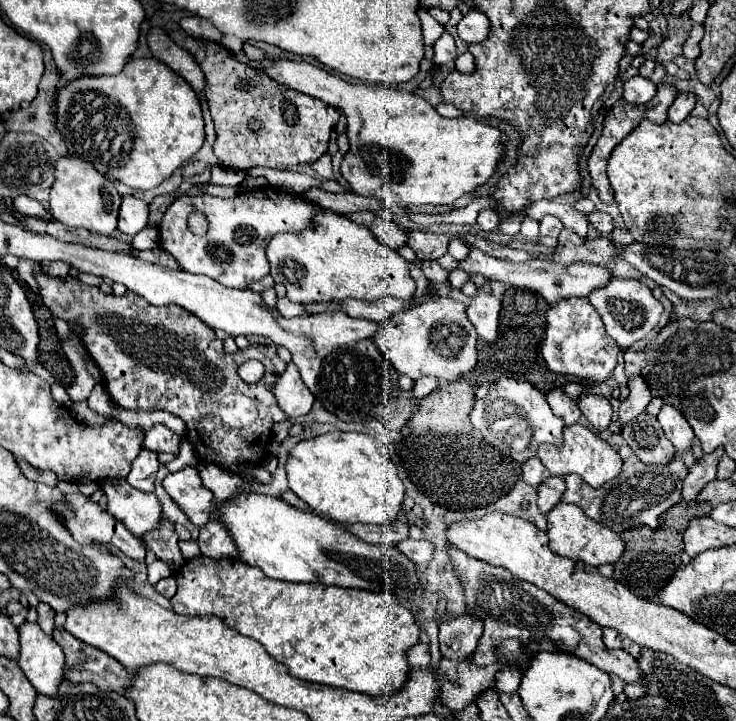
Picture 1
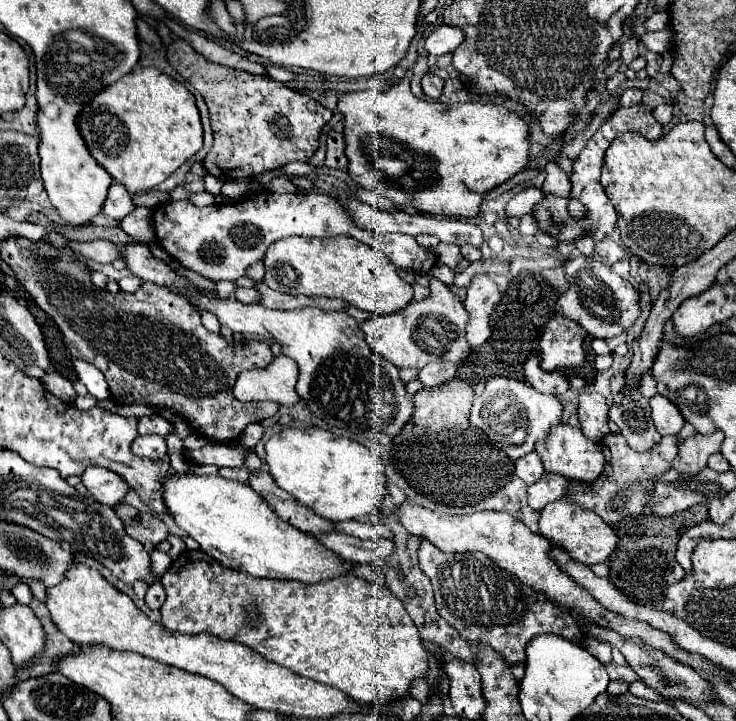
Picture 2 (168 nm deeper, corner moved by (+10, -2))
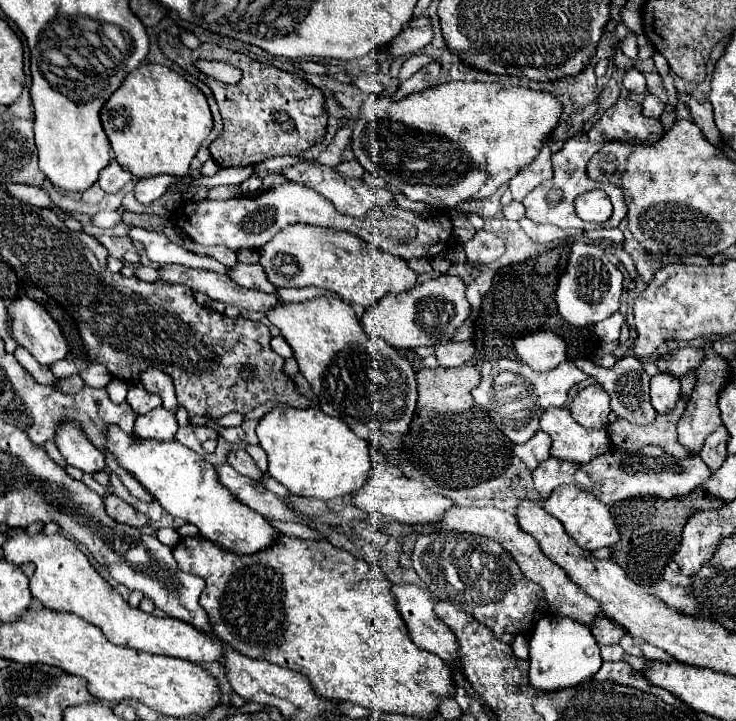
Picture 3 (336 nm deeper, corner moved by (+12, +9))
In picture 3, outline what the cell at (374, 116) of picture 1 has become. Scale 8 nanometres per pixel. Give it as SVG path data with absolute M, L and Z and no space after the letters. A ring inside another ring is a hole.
M446 82L410 94L400 102L390 102L380 96L370 98L356 120L352 150L368 172L404 192L408 200L420 200L436 208L454 208L464 200L488 198L502 184L508 184L508 180L536 158L544 140L550 138L558 126L560 116L562 102L552 92L502 86L498 82Z

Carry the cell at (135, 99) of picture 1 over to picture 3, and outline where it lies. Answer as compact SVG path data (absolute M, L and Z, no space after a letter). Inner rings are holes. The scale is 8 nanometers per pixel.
M148 62L140 64L140 68L124 80L104 104L100 118L114 158L136 178L156 174L186 176L192 158L214 126L208 100L194 84L166 66Z

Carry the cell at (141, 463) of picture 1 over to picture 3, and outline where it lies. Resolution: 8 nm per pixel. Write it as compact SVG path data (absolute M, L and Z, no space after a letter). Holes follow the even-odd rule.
M154 408L152 412L138 416L134 424L134 434L140 438L154 438L154 440L172 440L178 430L176 414L162 408Z

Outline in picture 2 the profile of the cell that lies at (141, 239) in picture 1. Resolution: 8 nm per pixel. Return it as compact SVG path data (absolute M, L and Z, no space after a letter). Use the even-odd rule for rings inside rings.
M138 207L132 211L126 219L122 219L120 227L134 237L138 243L150 245L154 239L154 227L152 227L152 209L148 207Z

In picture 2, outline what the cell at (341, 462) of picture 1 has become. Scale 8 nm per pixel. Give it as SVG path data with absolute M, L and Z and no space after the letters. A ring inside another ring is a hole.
M318 427L282 429L266 443L266 463L276 485L298 503L312 507L318 515L332 521L360 519L382 505L388 489L381 454L377 450L376 456L358 441L336 437Z

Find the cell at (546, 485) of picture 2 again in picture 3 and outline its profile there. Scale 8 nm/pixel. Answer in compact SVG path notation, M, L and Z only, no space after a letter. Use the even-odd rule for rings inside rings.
M644 446L636 452L608 450L600 456L596 456L590 464L574 464L574 462L566 462L566 460L550 456L542 464L538 464L538 468L532 472L532 476L534 476L534 488L542 496L542 500L546 500L556 486L572 484L572 486L578 486L586 492L592 492L600 502L610 506L618 500L632 498L632 496L650 494L650 496L672 498L672 496L688 494L696 486L700 486L708 480L710 470L706 468L706 464L702 462L702 458L698 454L678 460L678 458L666 454L658 446Z

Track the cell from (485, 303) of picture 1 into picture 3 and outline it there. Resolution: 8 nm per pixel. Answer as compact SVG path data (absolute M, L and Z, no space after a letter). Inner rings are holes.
M478 230L470 240L464 242L466 258L476 264L488 264L504 254L504 240L498 238L494 232Z

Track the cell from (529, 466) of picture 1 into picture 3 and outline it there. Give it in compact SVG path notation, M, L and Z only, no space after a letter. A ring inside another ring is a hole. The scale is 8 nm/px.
M538 430L536 436L532 436L532 440L524 442L524 444L518 444L514 448L514 454L530 468L534 470L540 462L544 462L548 456L550 456L550 446L552 446L552 440L546 432Z

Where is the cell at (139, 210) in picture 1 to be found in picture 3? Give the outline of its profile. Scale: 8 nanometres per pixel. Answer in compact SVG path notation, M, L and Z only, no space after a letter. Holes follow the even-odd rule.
M110 160L108 168L104 168L104 172L100 172L100 178L98 178L98 184L104 192L120 192L124 188L126 182L130 182L134 176L122 168L116 160Z

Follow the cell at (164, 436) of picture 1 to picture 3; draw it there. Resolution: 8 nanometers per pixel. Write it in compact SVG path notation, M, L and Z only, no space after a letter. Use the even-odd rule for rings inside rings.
M136 382L128 390L128 404L132 406L132 410L136 414L146 414L146 412L158 408L162 404L162 400L160 400L158 394L148 392L140 382Z

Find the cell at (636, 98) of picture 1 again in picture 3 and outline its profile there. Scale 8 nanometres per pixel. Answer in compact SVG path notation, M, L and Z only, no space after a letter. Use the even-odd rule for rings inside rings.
M630 68L624 76L624 88L632 94L644 94L646 92L646 80L642 76L642 72L638 72L636 68Z

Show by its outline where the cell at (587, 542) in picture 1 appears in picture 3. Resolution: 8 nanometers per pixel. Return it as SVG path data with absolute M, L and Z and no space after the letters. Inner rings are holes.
M560 486L554 488L550 498L544 502L544 510L548 510L554 518L558 518L564 524L564 530L568 532L568 536L572 536L580 548L588 548L590 552L602 546L612 546L620 540L616 522L608 510L606 504L600 504L600 500L596 500L596 496L592 496L590 492L584 492L580 488L572 488L572 486Z

